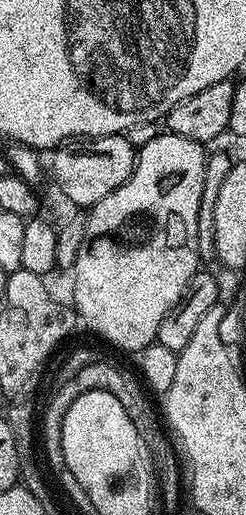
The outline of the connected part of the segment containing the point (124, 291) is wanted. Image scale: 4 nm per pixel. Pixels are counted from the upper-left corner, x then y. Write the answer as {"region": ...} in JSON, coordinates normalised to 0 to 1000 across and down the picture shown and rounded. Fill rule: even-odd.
{"region":[[[675,254],[565,287],[533,346],[516,346],[484,369],[435,377],[435,384],[358,406],[346,468],[289,522],[289,590],[370,643],[398,645],[419,658],[447,660],[467,674],[524,687],[549,687],[581,672],[634,662],[663,617],[732,586],[776,540],[809,524],[797,447],[837,301],[837,289],[776,268]]]}

